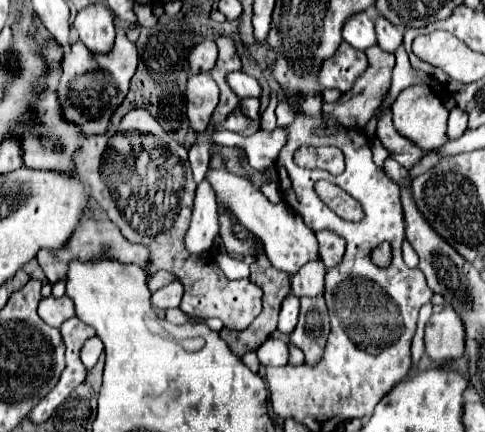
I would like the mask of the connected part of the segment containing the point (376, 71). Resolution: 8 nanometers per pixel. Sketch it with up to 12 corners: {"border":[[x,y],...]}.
{"border":[[369,48],[369,68],[325,114],[363,128],[391,88],[395,56]]}

